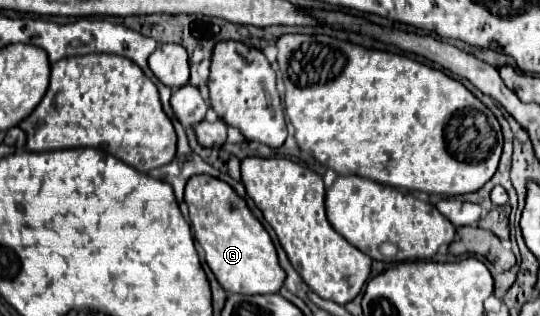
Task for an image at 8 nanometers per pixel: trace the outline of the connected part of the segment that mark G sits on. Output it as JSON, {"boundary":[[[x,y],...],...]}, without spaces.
{"boundary":[[[194,175],[186,183],[184,201],[190,207],[190,221],[206,263],[226,293],[270,295],[280,291],[286,271],[280,267],[276,247],[246,201],[228,183],[210,175]]]}

